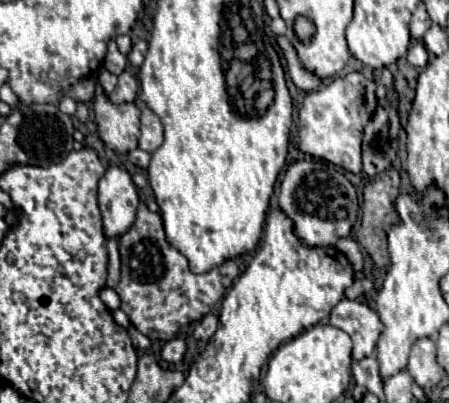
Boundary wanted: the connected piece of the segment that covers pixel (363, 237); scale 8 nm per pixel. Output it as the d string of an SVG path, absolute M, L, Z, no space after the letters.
M389 169L385 173L381 173L381 177L377 177L375 181L367 183L363 189L363 215L361 215L361 229L357 231L357 241L367 249L367 253L371 255L373 263L377 267L385 267L389 265L389 251L387 251L387 229L391 229L399 217L397 211L393 209L395 199L399 195L399 175L395 169Z

